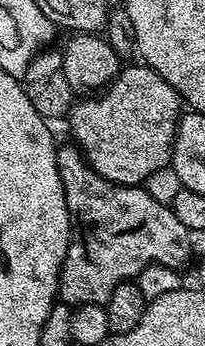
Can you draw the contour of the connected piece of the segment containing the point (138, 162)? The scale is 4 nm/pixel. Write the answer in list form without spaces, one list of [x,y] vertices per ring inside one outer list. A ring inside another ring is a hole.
[[[141,62],[136,63],[130,68],[129,65],[122,67],[108,88],[100,94],[89,94],[78,99],[67,117],[67,123],[73,131],[72,143],[81,149],[85,161],[100,176],[116,184],[141,186],[153,177],[155,170],[170,167],[177,122],[183,115],[183,101],[181,95],[154,68]]]

